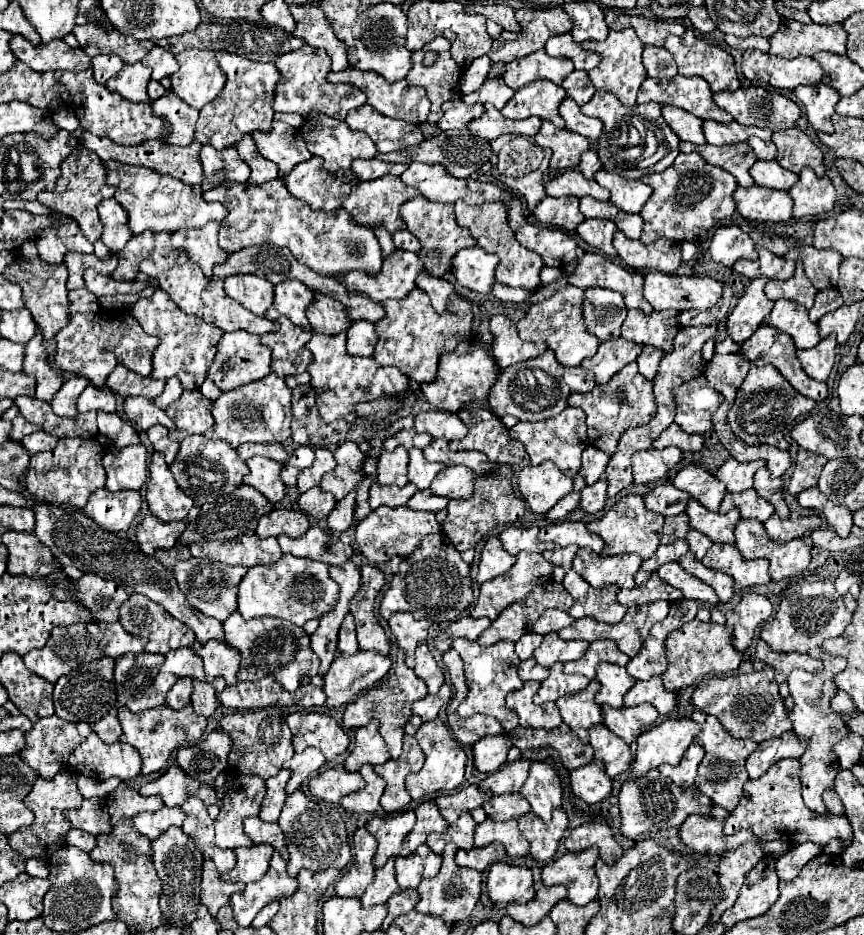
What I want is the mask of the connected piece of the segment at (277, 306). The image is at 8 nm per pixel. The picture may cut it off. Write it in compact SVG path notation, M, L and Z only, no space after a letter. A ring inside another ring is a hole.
M284 280L274 286L274 304L268 308L266 318L276 320L278 316L290 318L294 324L308 328L306 306L312 302L312 290L300 280Z

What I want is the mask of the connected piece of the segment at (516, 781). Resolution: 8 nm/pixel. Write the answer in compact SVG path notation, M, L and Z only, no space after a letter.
M516 760L512 764L502 766L494 774L486 776L478 788L480 790L490 790L492 794L506 794L506 792L520 792L522 784L528 778L528 768L530 760Z

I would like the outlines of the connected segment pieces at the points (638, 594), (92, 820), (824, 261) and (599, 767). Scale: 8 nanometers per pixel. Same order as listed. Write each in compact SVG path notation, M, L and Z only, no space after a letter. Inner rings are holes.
M654 572L646 584L642 586L636 586L632 590L620 590L616 600L622 604L622 606L640 606L640 604L652 604L656 600L668 600L668 602L674 602L674 600L680 600L682 598L682 592L670 584L666 584L662 578L658 578L658 574Z
M86 798L80 808L64 811L65 818L70 820L72 828L86 830L94 836L98 834L110 834L110 814L106 810L104 798Z
M798 246L786 254L788 260L800 260L804 264L806 276L816 290L834 288L838 282L838 266L842 256L834 250L818 250L814 246Z
M592 760L586 766L574 770L570 774L570 786L572 792L588 804L596 804L612 792L612 780L600 760Z

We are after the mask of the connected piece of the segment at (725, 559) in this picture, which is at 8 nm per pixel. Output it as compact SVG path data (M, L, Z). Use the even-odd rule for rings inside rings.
M712 544L712 548L706 552L702 562L708 568L726 572L734 578L734 588L736 592L748 586L758 586L758 584L768 584L768 562L764 558L760 560L744 560L742 554L734 544Z

